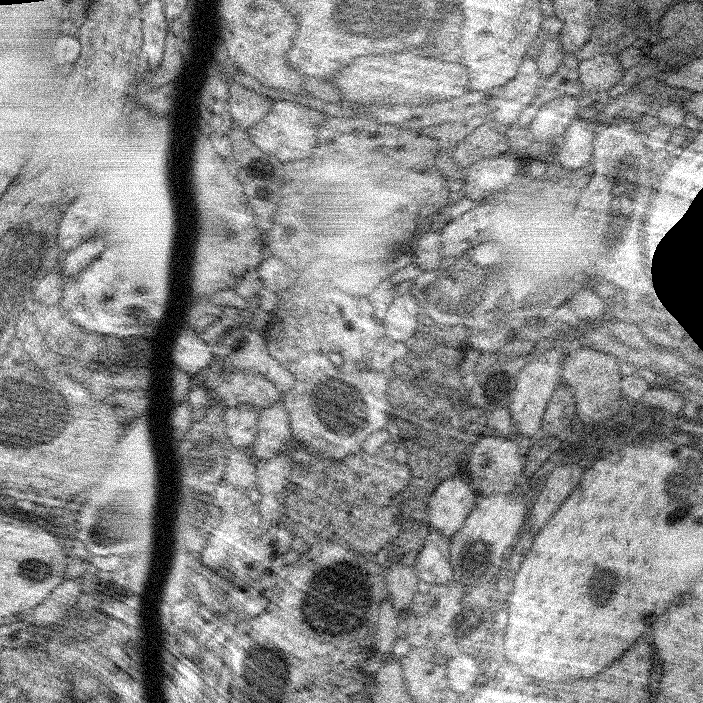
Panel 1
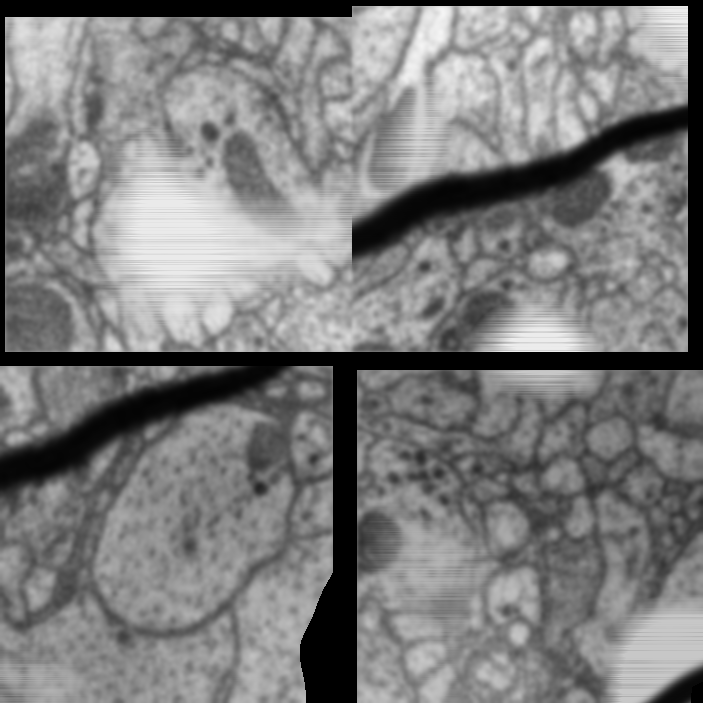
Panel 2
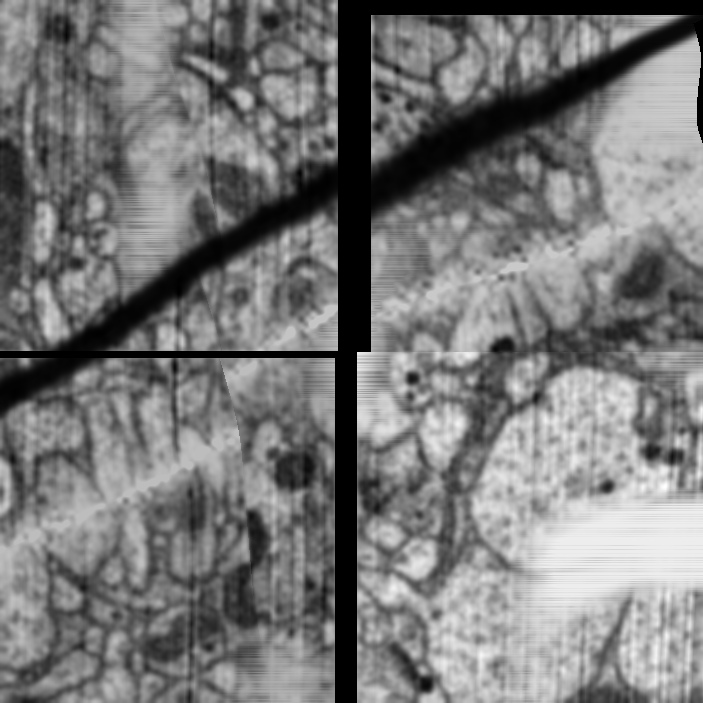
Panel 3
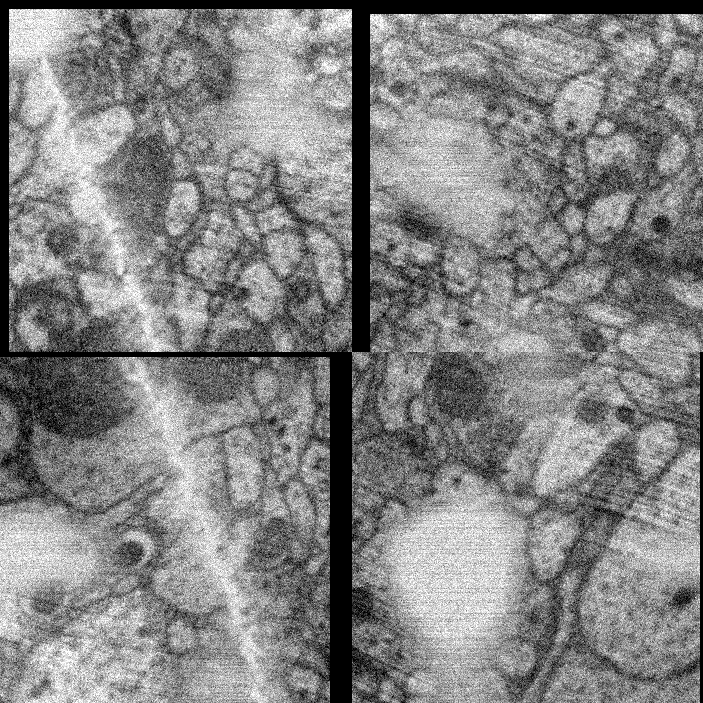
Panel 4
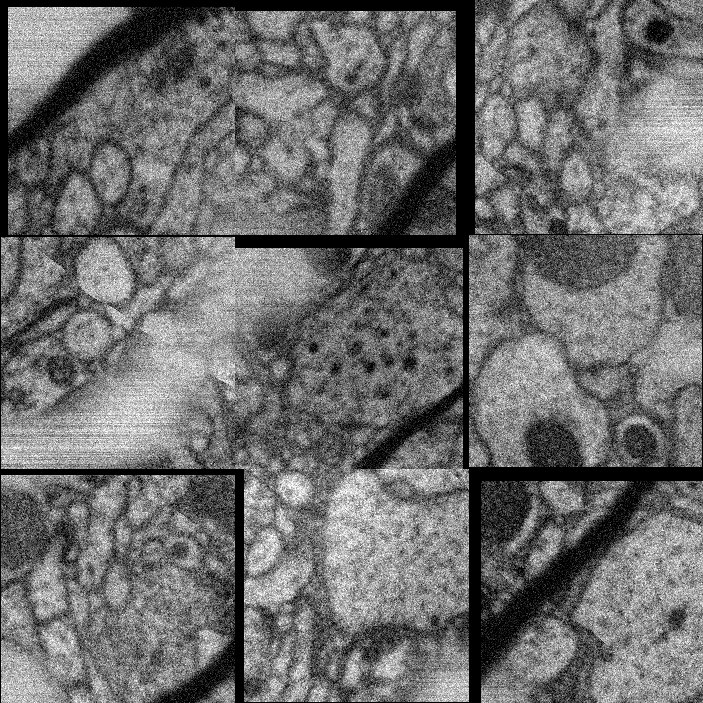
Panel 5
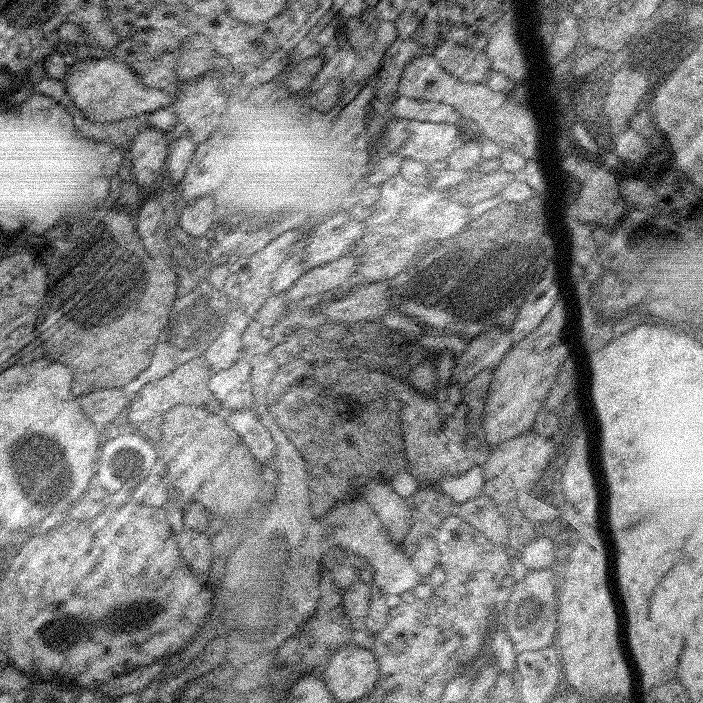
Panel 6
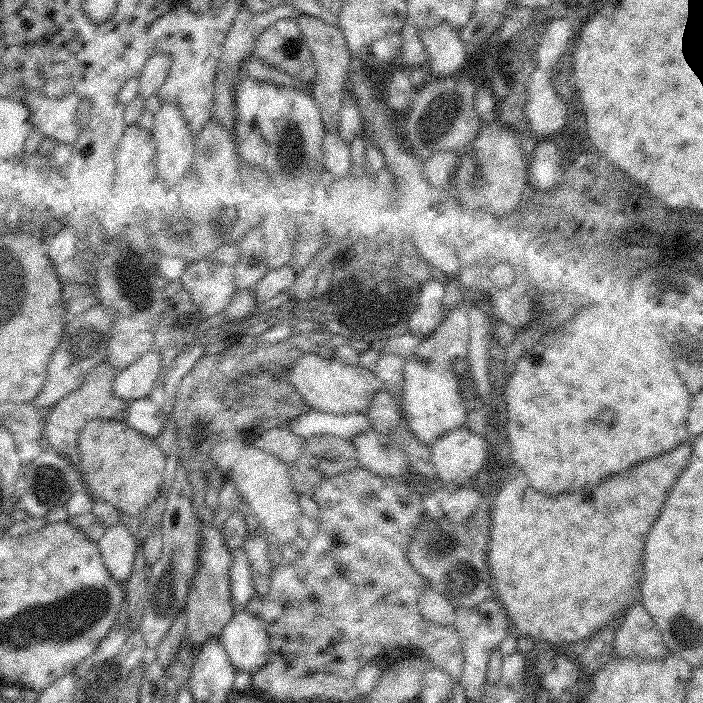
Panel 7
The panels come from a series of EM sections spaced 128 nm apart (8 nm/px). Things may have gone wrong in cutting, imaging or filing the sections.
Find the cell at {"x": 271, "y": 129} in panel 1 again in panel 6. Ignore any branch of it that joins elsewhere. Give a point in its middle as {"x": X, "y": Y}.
{"x": 502, "y": 121}

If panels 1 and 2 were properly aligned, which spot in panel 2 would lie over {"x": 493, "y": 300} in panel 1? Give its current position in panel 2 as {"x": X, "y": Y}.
{"x": 522, "y": 693}

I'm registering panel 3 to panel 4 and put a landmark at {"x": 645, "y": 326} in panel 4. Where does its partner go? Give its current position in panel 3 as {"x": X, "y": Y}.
{"x": 490, "y": 213}

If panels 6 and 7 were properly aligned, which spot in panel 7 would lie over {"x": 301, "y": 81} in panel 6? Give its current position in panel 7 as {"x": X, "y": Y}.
{"x": 154, "y": 75}

